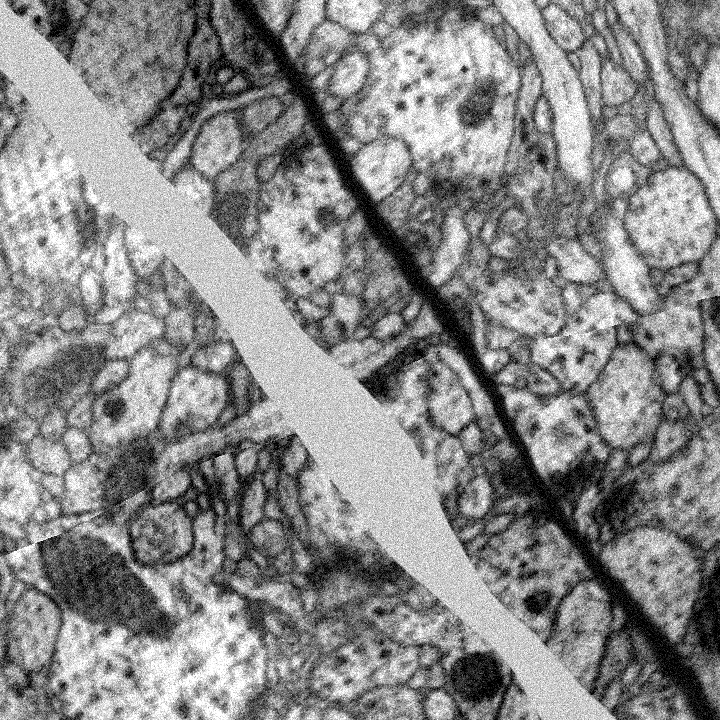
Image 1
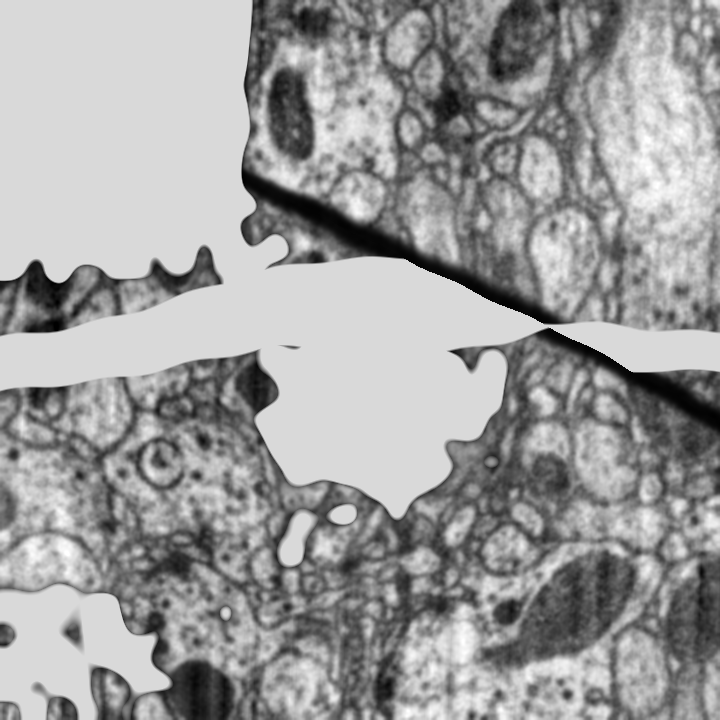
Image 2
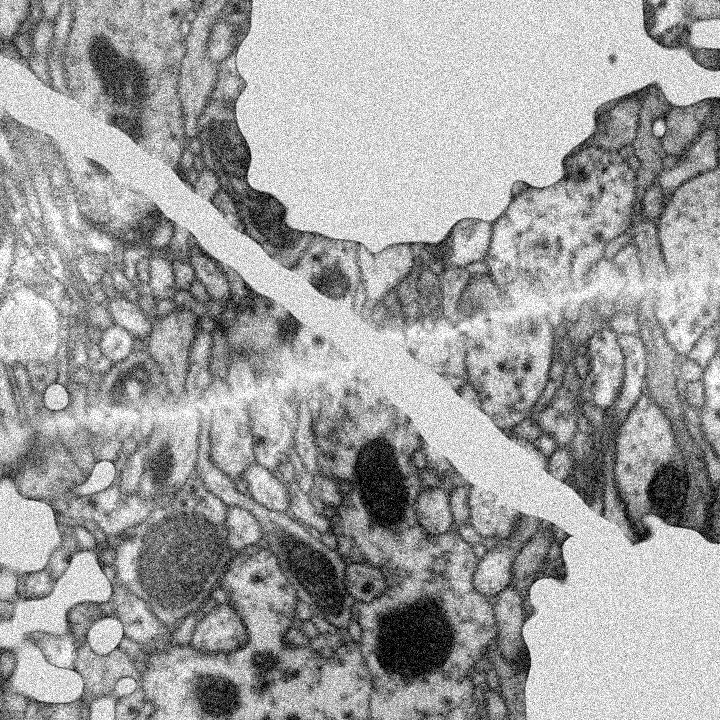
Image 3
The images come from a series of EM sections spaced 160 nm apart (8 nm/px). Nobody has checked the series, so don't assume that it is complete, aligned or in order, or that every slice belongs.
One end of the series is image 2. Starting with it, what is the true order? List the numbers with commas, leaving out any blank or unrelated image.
2, 1, 3

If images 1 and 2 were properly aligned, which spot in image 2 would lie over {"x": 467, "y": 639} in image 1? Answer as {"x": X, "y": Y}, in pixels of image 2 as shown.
{"x": 222, "y": 658}

